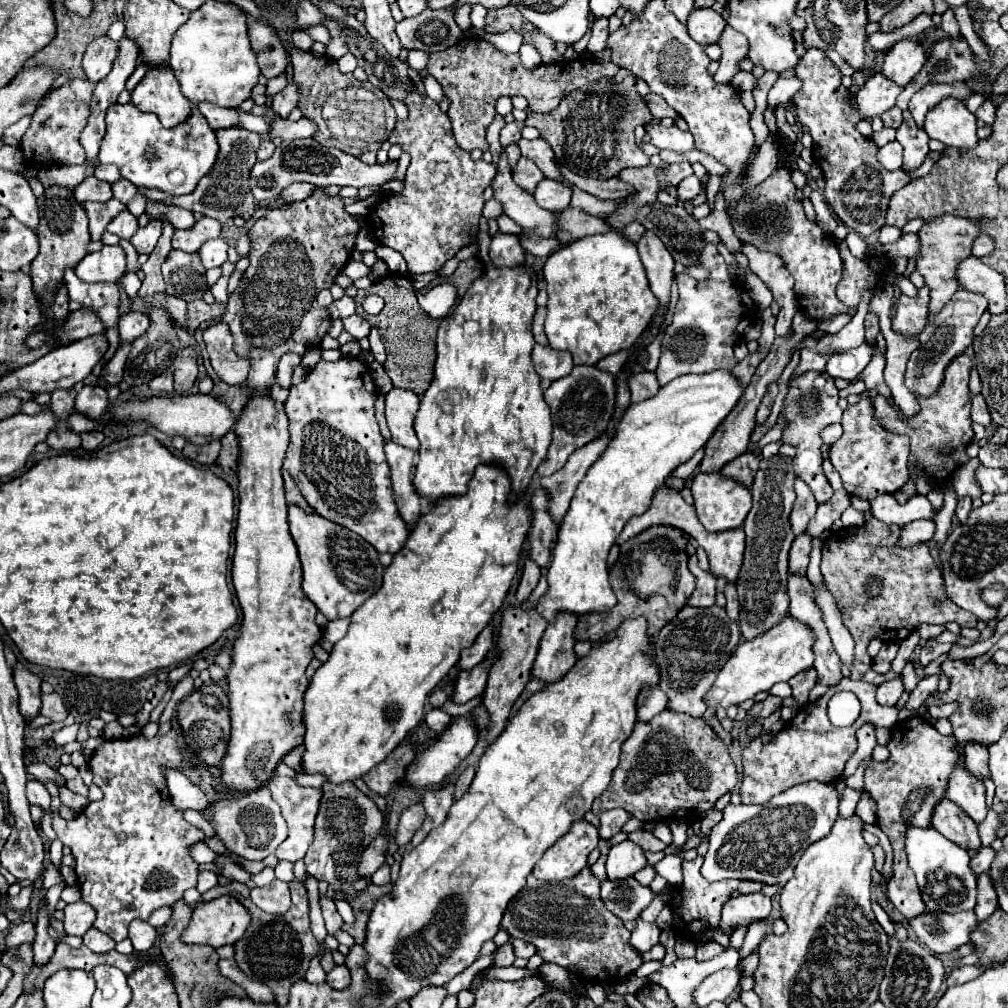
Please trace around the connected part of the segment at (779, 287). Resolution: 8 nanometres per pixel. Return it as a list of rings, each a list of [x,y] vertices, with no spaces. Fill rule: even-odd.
[[[742,242],[740,248],[750,260],[750,268],[758,278],[772,290],[774,300],[780,304],[780,314],[776,322],[776,334],[784,336],[790,332],[790,324],[794,314],[798,312],[798,298],[794,296],[794,280],[782,262],[782,258],[774,252],[764,252],[752,244]]]

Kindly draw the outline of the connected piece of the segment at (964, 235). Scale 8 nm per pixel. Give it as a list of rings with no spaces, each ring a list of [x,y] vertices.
[[[943,214],[924,224],[922,230],[918,232],[922,240],[922,258],[920,264],[916,262],[916,270],[924,276],[928,288],[930,288],[930,312],[928,312],[928,324],[938,314],[952,298],[952,294],[958,290],[958,282],[954,278],[954,270],[958,262],[968,258],[972,254],[972,244],[974,240],[982,234],[982,226],[978,226],[976,220],[968,218],[956,218],[951,214]]]

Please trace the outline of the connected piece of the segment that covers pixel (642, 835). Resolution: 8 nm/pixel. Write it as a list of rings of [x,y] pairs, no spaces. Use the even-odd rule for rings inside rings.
[[[638,830],[638,832],[634,832],[634,834],[630,834],[628,836],[632,842],[636,842],[638,846],[642,846],[642,850],[646,850],[646,852],[658,852],[658,850],[664,850],[666,848],[666,844],[662,842],[662,840],[658,840],[652,832],[648,832],[648,830]]]

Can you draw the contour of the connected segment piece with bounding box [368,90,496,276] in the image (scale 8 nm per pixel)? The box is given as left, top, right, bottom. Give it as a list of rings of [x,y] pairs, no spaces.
[[[410,90],[410,98],[406,98],[406,106],[410,112],[408,122],[398,122],[388,136],[392,144],[400,144],[402,150],[408,150],[412,156],[412,162],[406,170],[406,180],[404,180],[406,188],[402,194],[392,194],[386,200],[382,200],[378,208],[370,212],[368,226],[380,244],[390,246],[404,256],[404,260],[408,262],[408,272],[416,276],[416,274],[440,270],[450,258],[454,258],[454,254],[460,248],[476,242],[478,220],[482,218],[482,206],[484,206],[482,192],[494,180],[496,166],[484,160],[474,162],[470,154],[456,144],[454,134],[450,130],[450,118],[440,110],[440,106],[434,100],[420,98],[416,90]]]

